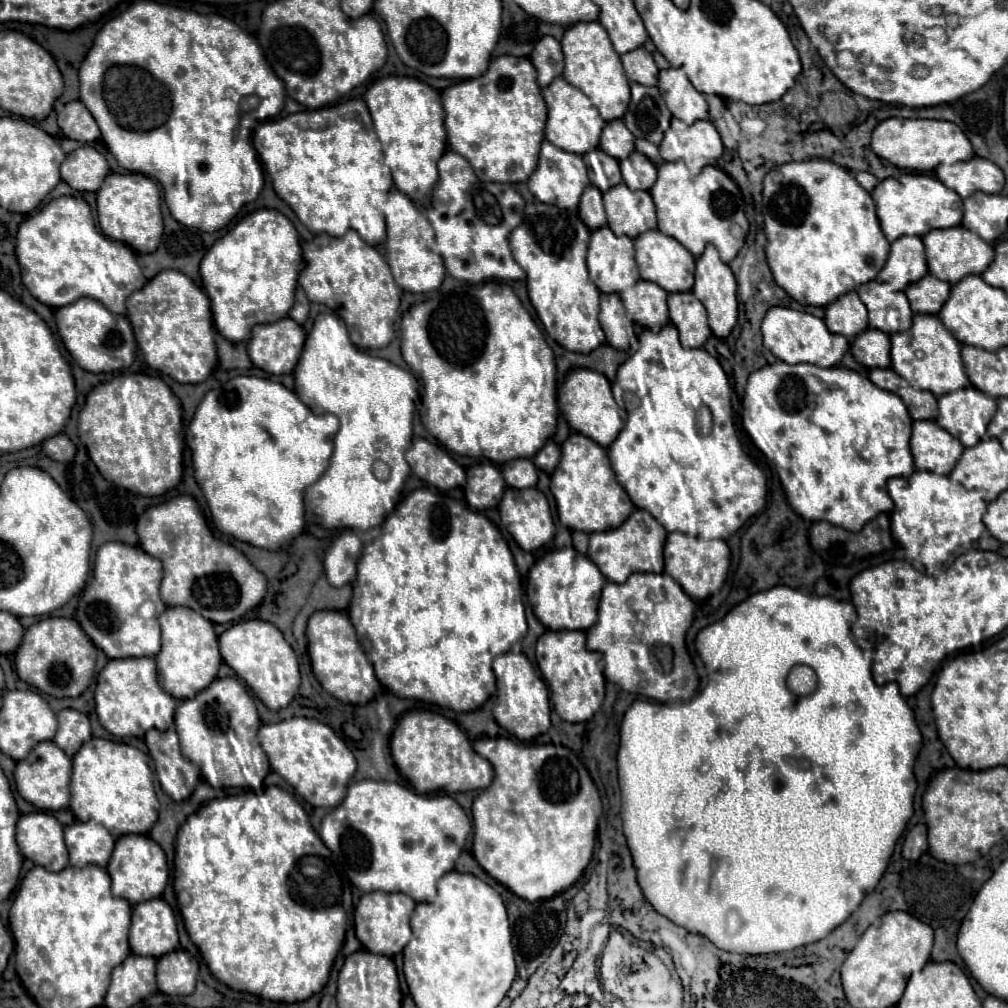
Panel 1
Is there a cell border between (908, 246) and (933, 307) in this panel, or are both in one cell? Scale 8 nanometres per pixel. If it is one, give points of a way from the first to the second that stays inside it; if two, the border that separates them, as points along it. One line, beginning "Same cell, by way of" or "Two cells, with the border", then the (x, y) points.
Two cells, with the border (905, 292), (908, 285), (911, 285), (914, 281), (919, 281), (929, 272)

